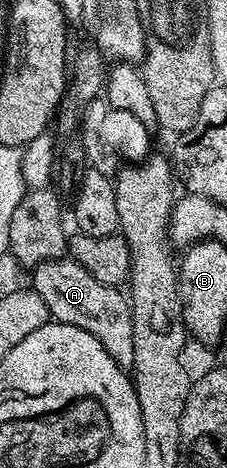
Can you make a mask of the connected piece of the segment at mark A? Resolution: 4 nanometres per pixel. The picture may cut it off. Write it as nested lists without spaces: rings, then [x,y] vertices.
[[[71,259],[43,261],[31,270],[31,288],[42,295],[42,303],[46,303],[49,318],[67,325],[78,327],[82,331],[90,331],[102,347],[118,363],[120,368],[131,370],[134,363],[134,327],[132,326],[132,307],[128,298],[115,285],[98,283],[86,267],[82,267]]]

